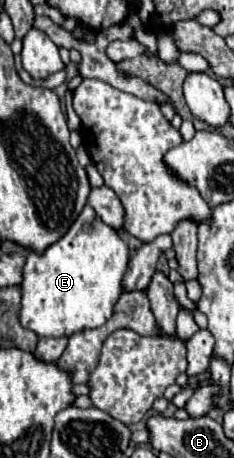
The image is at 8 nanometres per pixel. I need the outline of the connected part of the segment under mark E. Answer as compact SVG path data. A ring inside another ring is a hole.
M85 206L67 234L45 254L29 254L21 280L19 322L39 338L73 336L103 326L113 314L113 302L123 294L121 278L129 262L129 248L119 234L107 226L91 206Z

